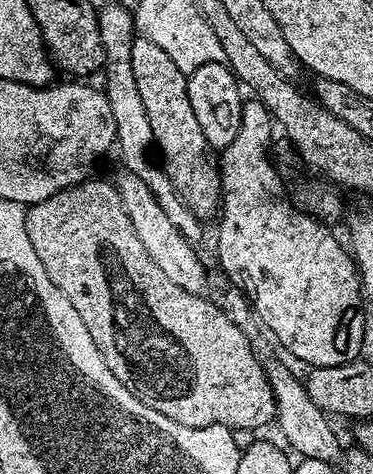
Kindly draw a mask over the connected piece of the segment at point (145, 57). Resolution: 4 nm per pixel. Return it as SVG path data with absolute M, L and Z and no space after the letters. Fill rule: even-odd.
M144 36L134 37L131 44L131 68L135 72L139 96L143 98L143 108L147 108L147 120L151 120L156 153L175 192L199 220L216 219L221 208L221 175L218 163L209 159L211 151L203 136L203 128L199 128L199 120L195 120L195 111L191 109L191 100L187 100L187 76L179 72L179 67L171 61L167 52L163 52L163 48L159 48L159 44Z

